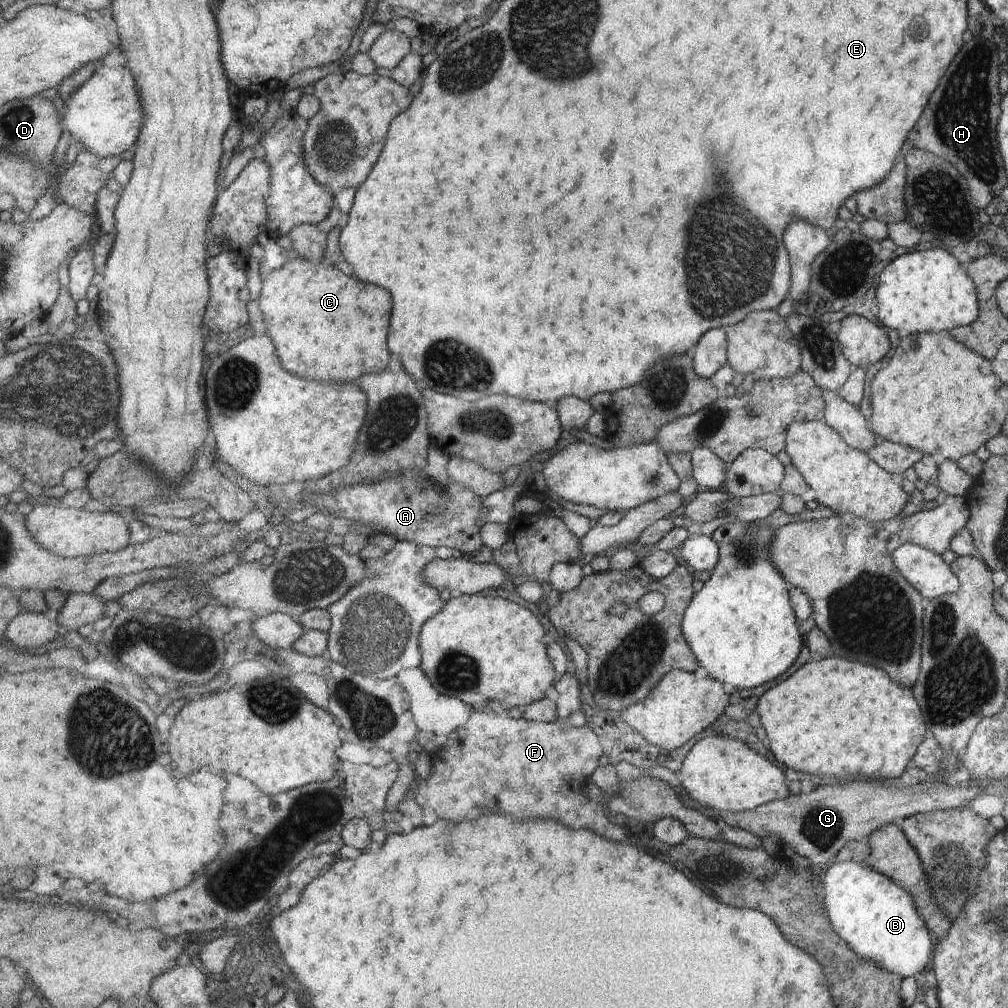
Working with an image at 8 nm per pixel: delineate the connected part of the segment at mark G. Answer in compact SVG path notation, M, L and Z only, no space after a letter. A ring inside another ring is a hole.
M842 779L830 785L814 788L808 794L793 792L785 798L759 805L753 811L721 812L710 809L712 821L720 825L750 832L760 839L769 834L778 838L783 849L790 848L803 858L814 874L834 861L836 852L851 841L865 839L874 830L892 823L895 818L907 818L917 813L944 811L968 806L969 800L982 789L982 785L957 781L947 789L943 782L925 781L915 784L915 792L897 792L877 782Z

